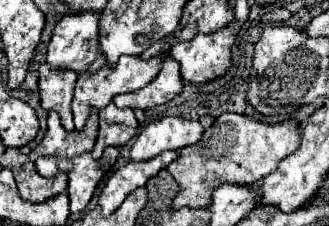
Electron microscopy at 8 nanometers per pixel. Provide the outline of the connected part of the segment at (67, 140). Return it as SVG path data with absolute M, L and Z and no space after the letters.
M97 111L91 113L91 117L87 119L85 131L77 133L67 133L61 127L61 119L57 113L49 113L47 117L47 135L41 139L41 143L37 143L37 147L29 153L29 159L35 161L39 157L77 157L83 153L89 153L95 145L97 139L97 131L99 131L99 119L97 119Z

